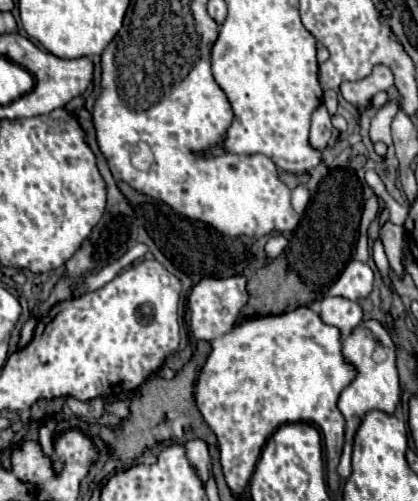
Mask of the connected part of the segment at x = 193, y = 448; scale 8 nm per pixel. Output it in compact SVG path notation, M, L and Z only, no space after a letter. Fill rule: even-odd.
M188 440L184 442L184 450L188 456L188 462L192 464L196 476L200 476L202 484L208 482L208 446L202 440Z

